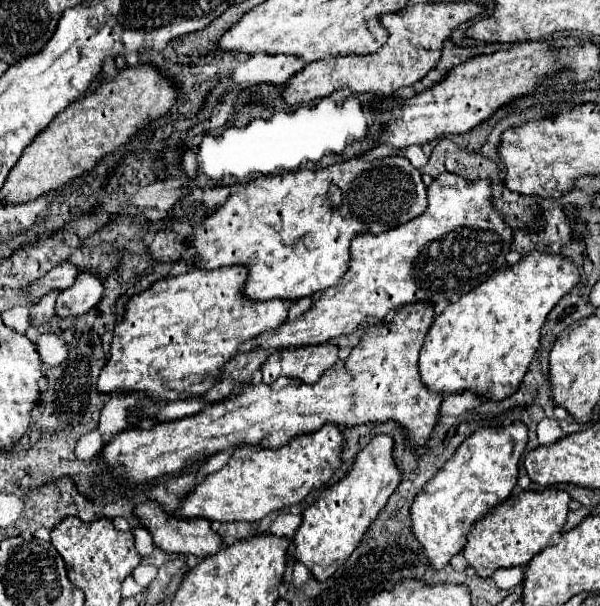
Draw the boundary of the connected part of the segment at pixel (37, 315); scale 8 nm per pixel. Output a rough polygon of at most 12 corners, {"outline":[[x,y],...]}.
{"outline":[[59,291],[44,295],[30,309],[30,323],[48,323]]}

